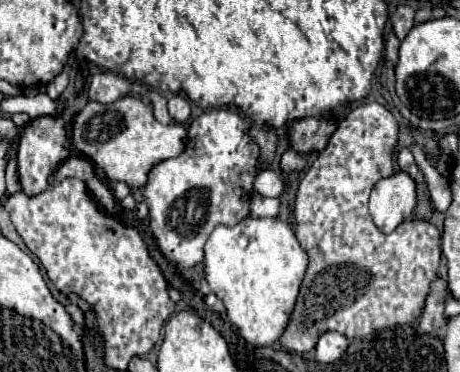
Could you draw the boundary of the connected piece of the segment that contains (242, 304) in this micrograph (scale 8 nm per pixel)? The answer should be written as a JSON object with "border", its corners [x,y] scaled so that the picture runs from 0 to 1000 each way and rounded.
{"border":[[[537,586],[511,608],[472,608],[446,656],[446,747],[463,790],[485,806],[498,860],[520,882],[537,925],[554,935],[589,930],[607,914],[637,839],[667,704],[672,688],[650,661],[637,613],[611,586]]]}

